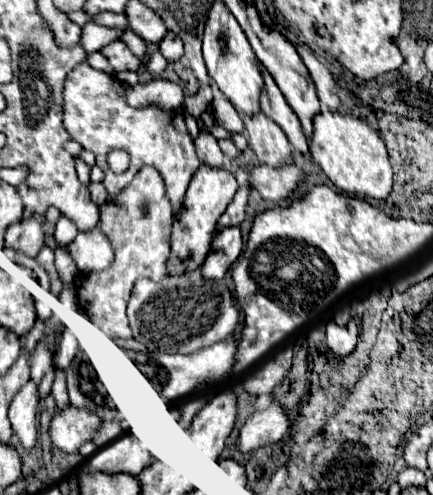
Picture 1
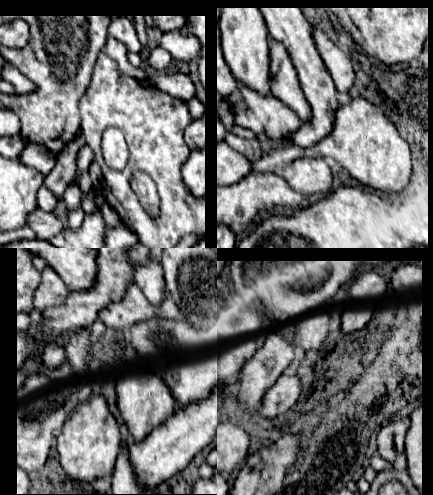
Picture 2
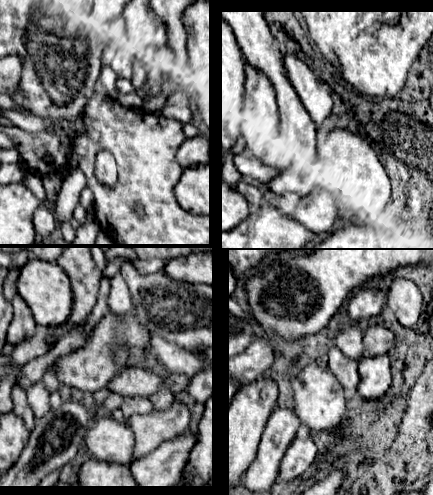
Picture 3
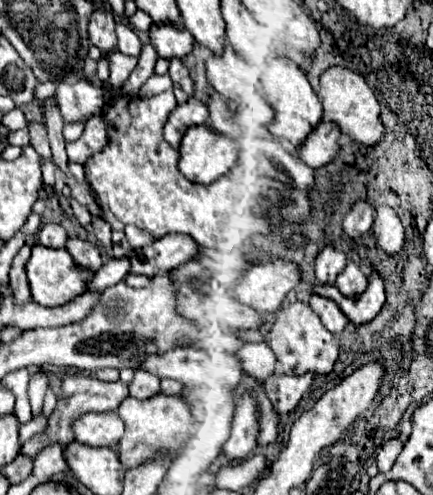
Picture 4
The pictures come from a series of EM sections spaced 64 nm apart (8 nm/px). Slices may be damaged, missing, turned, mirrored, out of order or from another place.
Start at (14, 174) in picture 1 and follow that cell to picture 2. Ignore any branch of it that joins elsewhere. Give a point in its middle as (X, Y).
(38, 157)

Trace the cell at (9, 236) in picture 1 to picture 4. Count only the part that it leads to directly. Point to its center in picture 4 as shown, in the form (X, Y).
(53, 236)

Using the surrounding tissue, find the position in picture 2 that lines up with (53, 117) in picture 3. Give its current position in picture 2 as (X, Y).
(61, 87)

